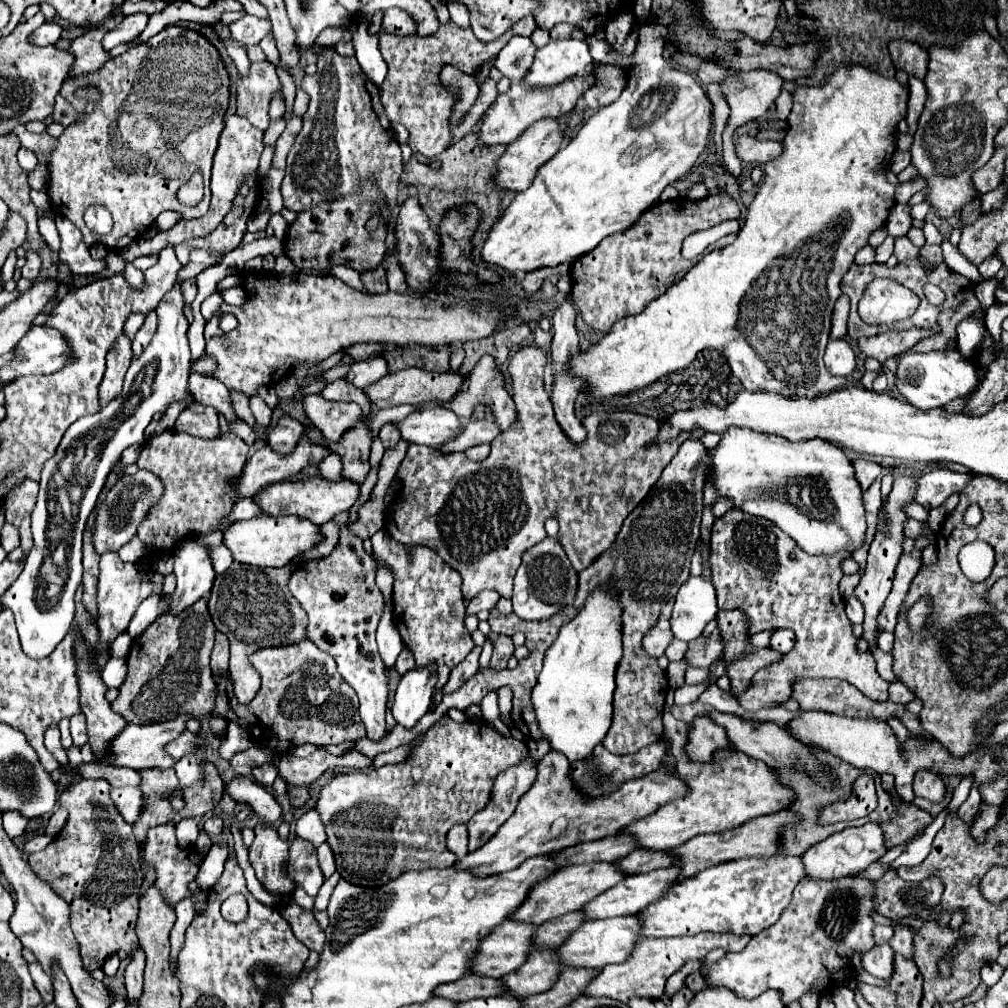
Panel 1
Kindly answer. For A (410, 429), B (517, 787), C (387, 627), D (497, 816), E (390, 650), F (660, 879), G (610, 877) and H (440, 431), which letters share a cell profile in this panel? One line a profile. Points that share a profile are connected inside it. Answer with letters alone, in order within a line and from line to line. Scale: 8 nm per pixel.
A H
B D
C E
F
G

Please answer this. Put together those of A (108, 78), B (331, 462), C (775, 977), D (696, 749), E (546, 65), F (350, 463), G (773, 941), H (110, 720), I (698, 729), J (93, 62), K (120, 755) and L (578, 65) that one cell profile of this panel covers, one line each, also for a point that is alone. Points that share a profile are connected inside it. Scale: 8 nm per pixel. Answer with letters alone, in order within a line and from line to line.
A
B
C G
D I
E L
F
H
J
K

